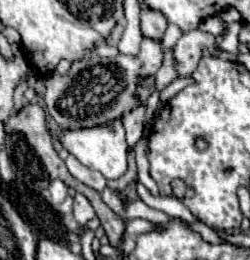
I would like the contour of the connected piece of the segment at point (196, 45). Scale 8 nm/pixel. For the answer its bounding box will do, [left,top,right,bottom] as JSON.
[172,30,216,78]

